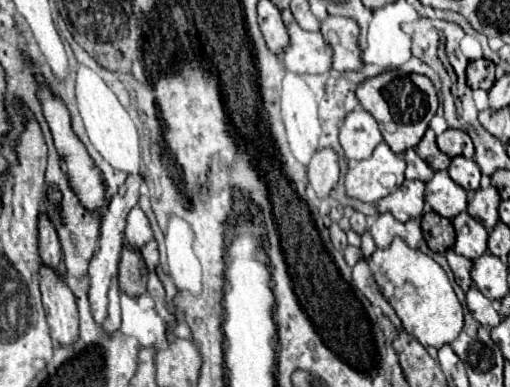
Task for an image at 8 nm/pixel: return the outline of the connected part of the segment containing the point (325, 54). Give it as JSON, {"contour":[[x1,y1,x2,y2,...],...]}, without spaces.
{"contour":[[296,21,288,27,290,41,280,57,292,73,326,73,332,67,332,49,324,43,320,33,304,31]]}

